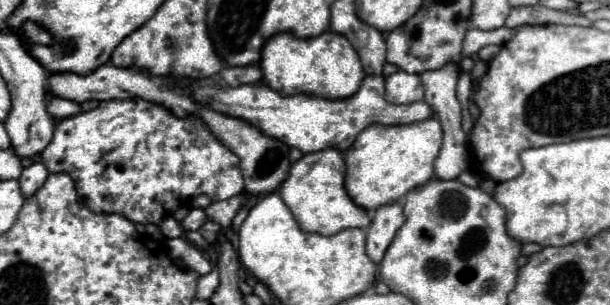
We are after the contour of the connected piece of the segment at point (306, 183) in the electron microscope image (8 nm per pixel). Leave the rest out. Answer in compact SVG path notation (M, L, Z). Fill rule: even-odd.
M320 150L304 154L298 162L292 164L288 178L278 188L278 194L304 232L332 236L340 230L354 226L368 228L368 212L358 208L344 190L344 158L338 150Z

